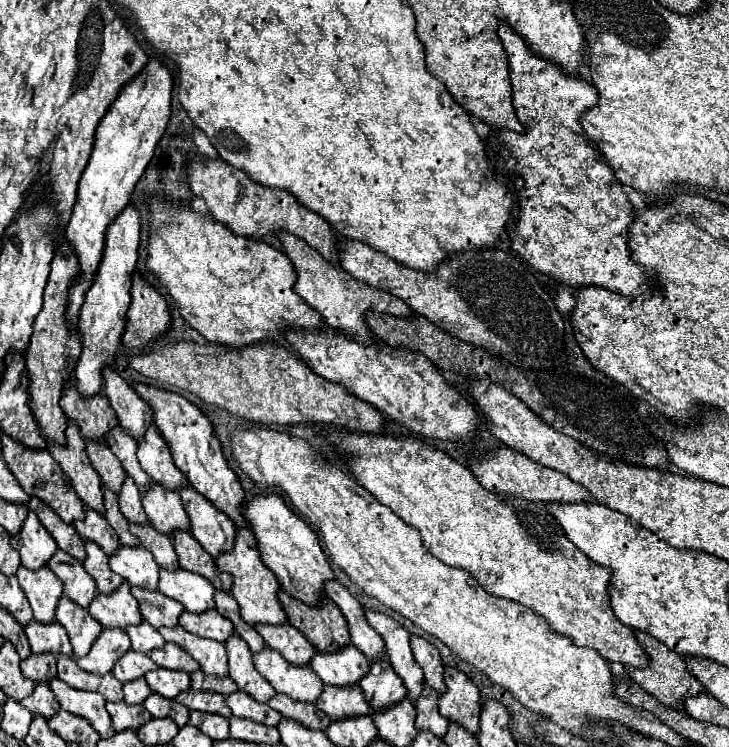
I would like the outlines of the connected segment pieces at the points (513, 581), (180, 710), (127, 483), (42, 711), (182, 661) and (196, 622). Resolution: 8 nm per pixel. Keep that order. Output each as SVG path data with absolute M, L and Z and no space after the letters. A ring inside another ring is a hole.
M332 431L328 441L336 447L348 449L348 455L352 457L348 467L356 475L358 483L366 487L382 505L390 507L400 519L404 519L404 523L410 523L414 529L418 529L424 547L436 559L452 567L466 569L488 593L522 603L540 615L554 633L572 639L572 643L580 647L596 649L606 661L622 663L626 667L648 667L648 655L636 641L634 631L622 625L610 607L610 569L592 563L576 545L572 545L564 529L546 507L526 499L486 491L468 467L460 465L444 451L430 449L420 439L394 439Z
M156 693L148 695L144 701L144 707L152 713L152 717L170 717L178 727L188 723L188 707L174 699L164 699Z
M130 475L122 483L122 489L118 493L118 503L120 503L122 515L128 521L134 521L134 523L146 523L148 521L144 507L142 507L142 501L140 501L140 491L138 491L138 487Z
M36 683L32 695L22 699L20 703L28 707L34 715L42 715L42 717L52 717L56 711L60 711L60 703L52 695L52 689L48 687L48 683Z
M166 643L164 647L158 647L158 649L152 649L150 651L150 657L152 661L158 665L158 667L164 667L164 669L174 669L174 671L186 671L186 673L192 673L198 667L196 659L192 659L180 645L176 643Z
M208 609L204 613L184 611L180 615L178 623L194 635L200 635L206 639L216 639L216 641L226 641L234 633L232 623L226 617L222 617L216 609Z

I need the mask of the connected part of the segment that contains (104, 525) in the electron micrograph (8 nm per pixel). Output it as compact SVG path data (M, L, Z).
M86 509L86 517L82 521L74 521L74 527L82 539L100 545L106 555L112 555L112 551L116 551L116 547L120 545L118 535L112 531L108 521L94 509Z

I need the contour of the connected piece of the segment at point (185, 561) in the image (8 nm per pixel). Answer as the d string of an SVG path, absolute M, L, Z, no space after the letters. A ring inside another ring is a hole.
M176 531L172 535L174 539L174 549L178 553L178 563L182 569L188 569L192 573L198 573L202 577L206 577L208 581L212 581L212 585L220 591L230 591L232 587L232 577L228 573L222 573L212 555L206 553L200 543L188 533L188 531Z

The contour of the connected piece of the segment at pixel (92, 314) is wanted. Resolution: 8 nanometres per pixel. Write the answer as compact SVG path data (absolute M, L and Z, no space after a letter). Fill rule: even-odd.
M134 205L124 207L122 213L108 225L106 231L106 247L102 253L102 261L94 275L92 287L86 291L86 301L80 309L78 327L82 331L82 355L76 363L76 387L80 387L82 395L96 395L102 391L102 369L104 365L114 363L114 355L120 347L122 333L126 329L126 313L132 303L130 299L130 285L132 285L132 271L138 259L138 245L140 245L140 231L142 219L140 211Z

